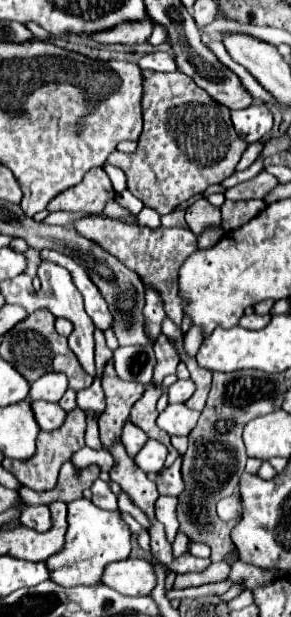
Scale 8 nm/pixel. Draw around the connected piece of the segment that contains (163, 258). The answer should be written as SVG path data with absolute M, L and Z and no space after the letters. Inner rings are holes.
M81 218L75 222L75 230L97 242L103 250L117 256L125 266L135 270L141 280L147 286L155 286L165 302L167 316L181 326L183 308L187 306L187 300L181 300L179 296L179 268L187 260L191 252L195 252L195 234L187 228L145 228L145 226L129 226L119 220L107 220L107 218Z

